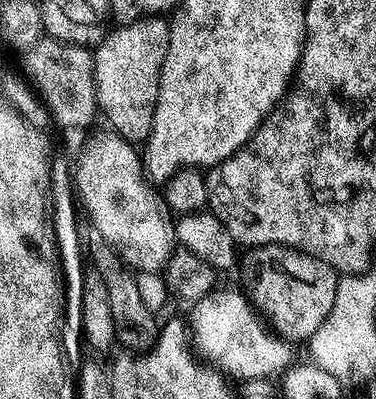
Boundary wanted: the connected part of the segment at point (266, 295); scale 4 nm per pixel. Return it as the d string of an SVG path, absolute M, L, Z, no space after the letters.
M278 243L254 247L246 255L249 256L246 259L244 256L243 267L245 263L252 302L264 313L278 335L293 341L308 340L323 324L334 304L338 272L307 253L294 247L280 247Z

